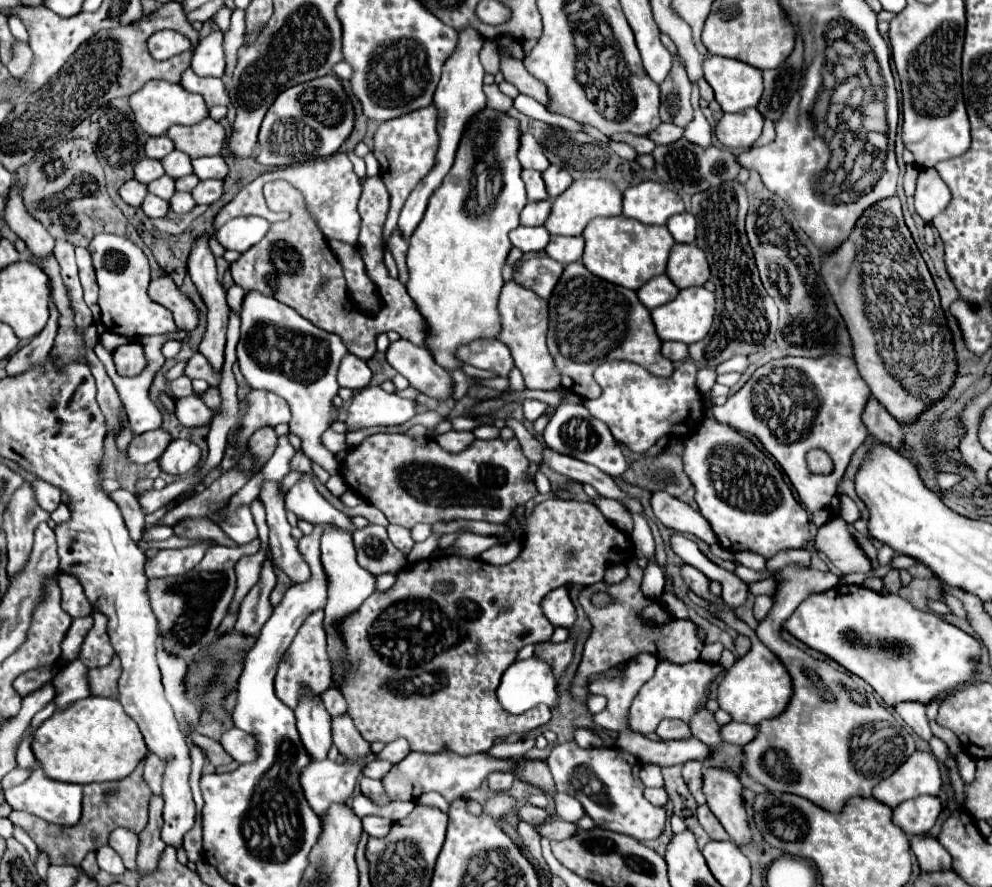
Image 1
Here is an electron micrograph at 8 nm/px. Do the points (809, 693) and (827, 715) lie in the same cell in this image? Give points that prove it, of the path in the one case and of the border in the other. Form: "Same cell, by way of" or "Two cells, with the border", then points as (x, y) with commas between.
Same cell, by way of (820, 705)

